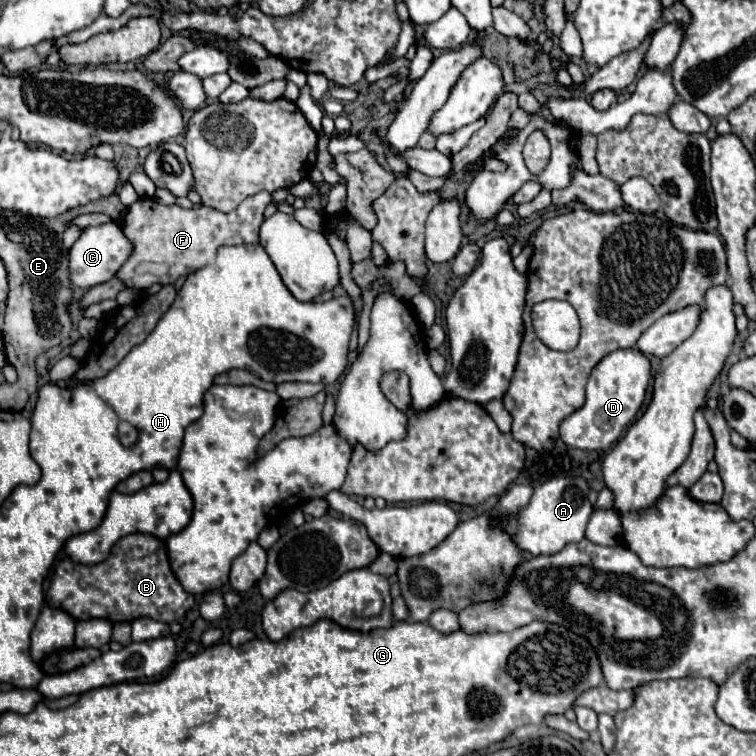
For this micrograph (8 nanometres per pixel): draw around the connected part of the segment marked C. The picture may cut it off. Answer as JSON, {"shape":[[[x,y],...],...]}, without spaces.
{"shape":[[[106,223],[106,225],[84,229],[82,237],[70,249],[72,285],[90,289],[94,285],[110,281],[118,273],[118,269],[124,265],[124,261],[130,257],[130,253],[132,253],[132,243],[128,241],[128,237],[124,237],[118,223]]]}

